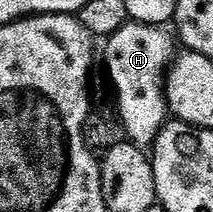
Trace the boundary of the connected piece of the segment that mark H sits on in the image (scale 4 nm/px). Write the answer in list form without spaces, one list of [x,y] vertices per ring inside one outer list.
[[[129,20],[103,45],[104,65],[108,68],[108,81],[112,84],[116,113],[120,116],[119,128],[133,145],[147,150],[156,144],[158,135],[170,120],[166,74],[178,56],[177,38],[167,28]]]

